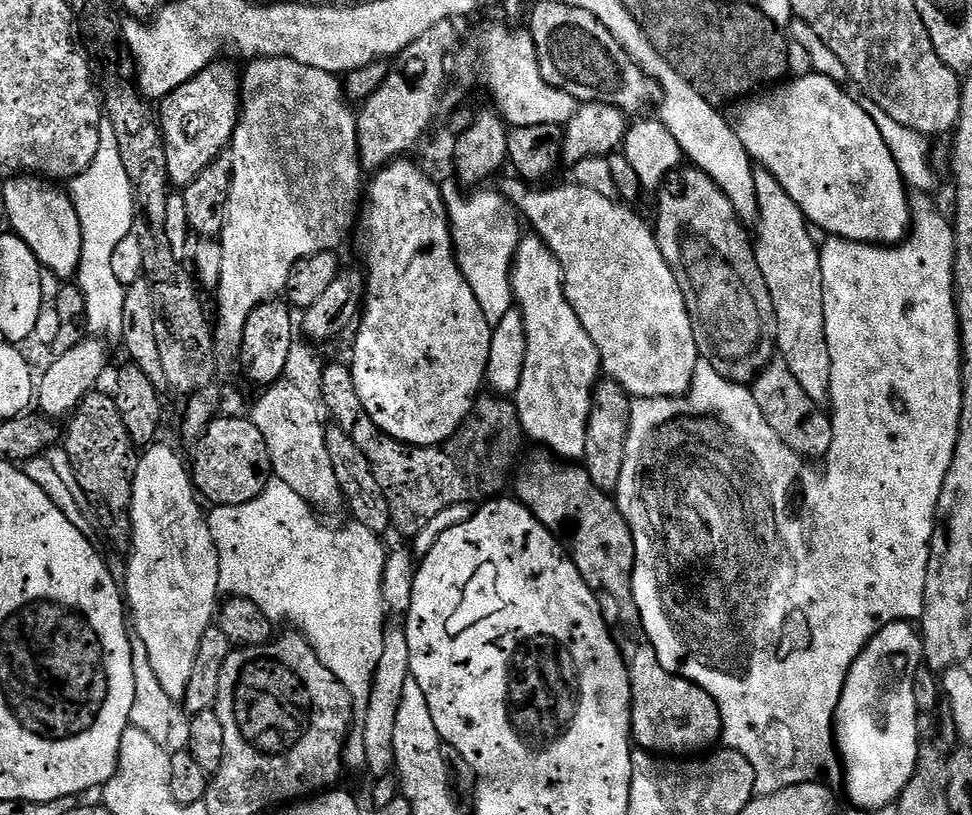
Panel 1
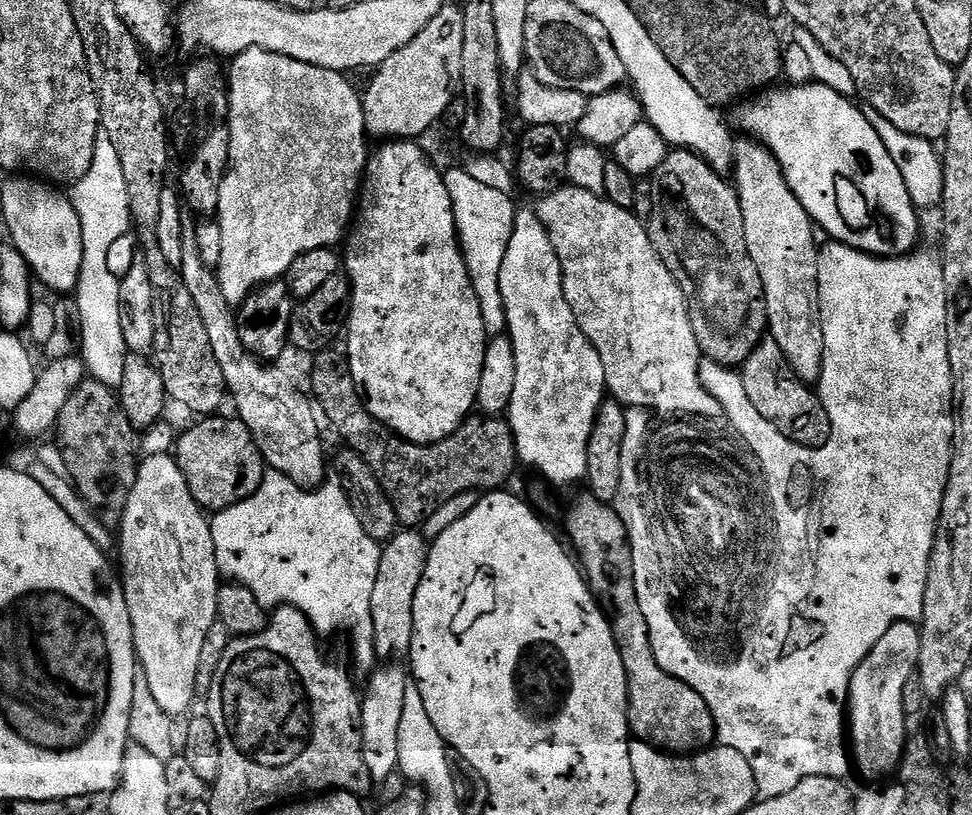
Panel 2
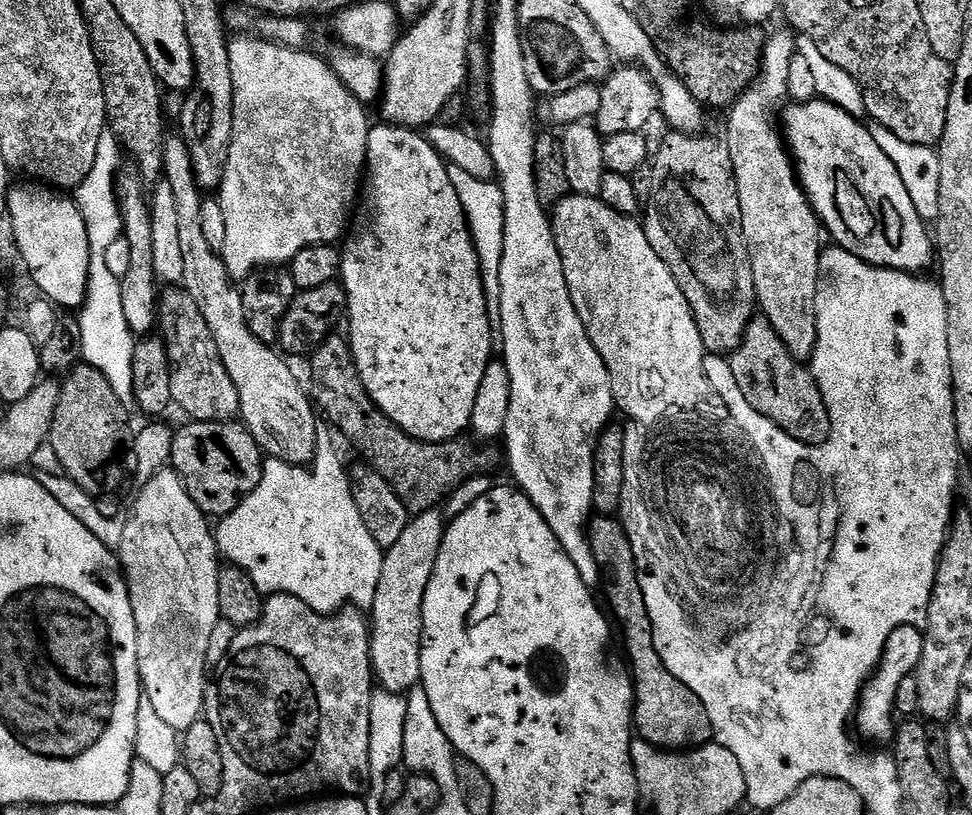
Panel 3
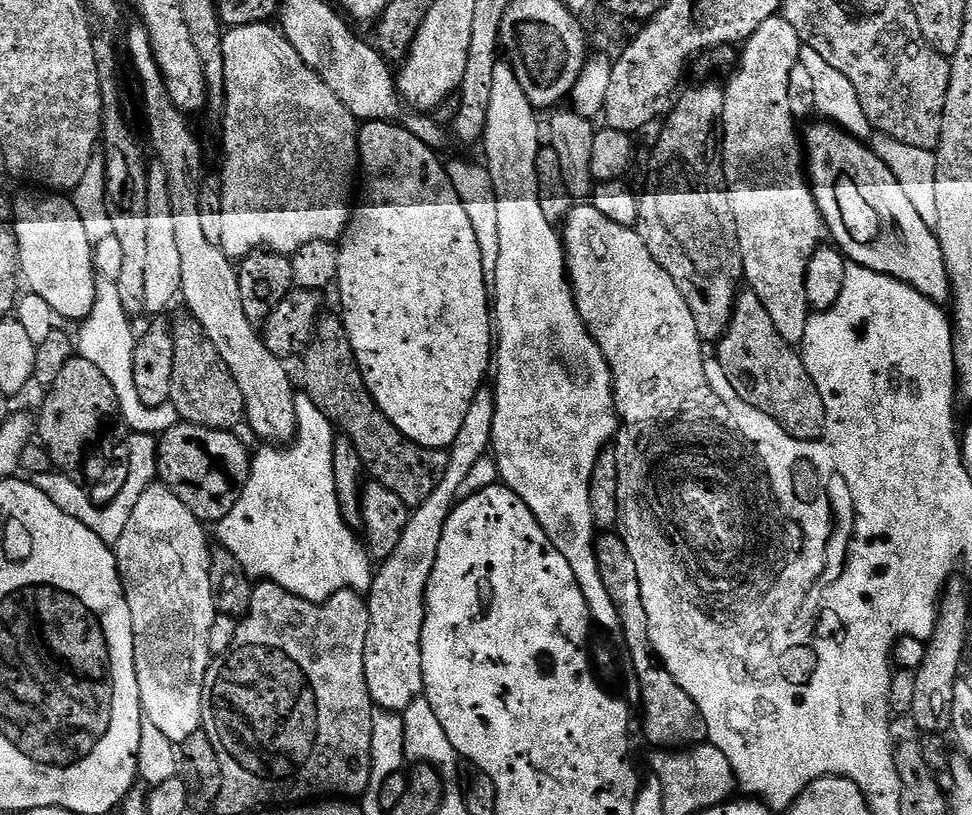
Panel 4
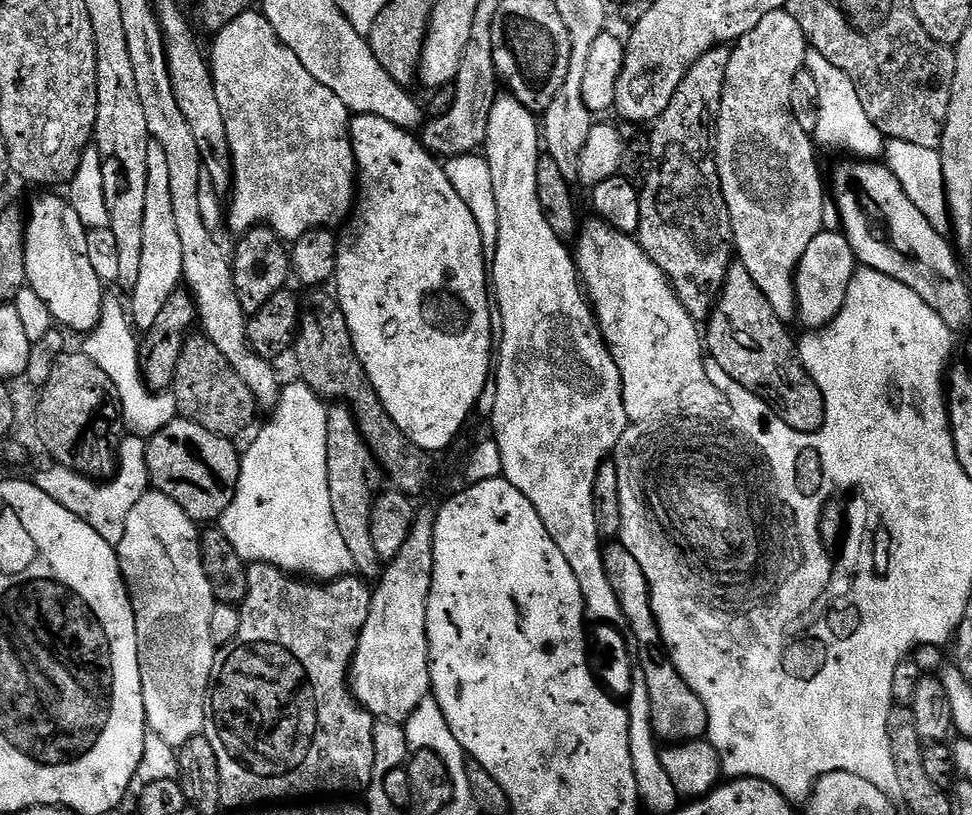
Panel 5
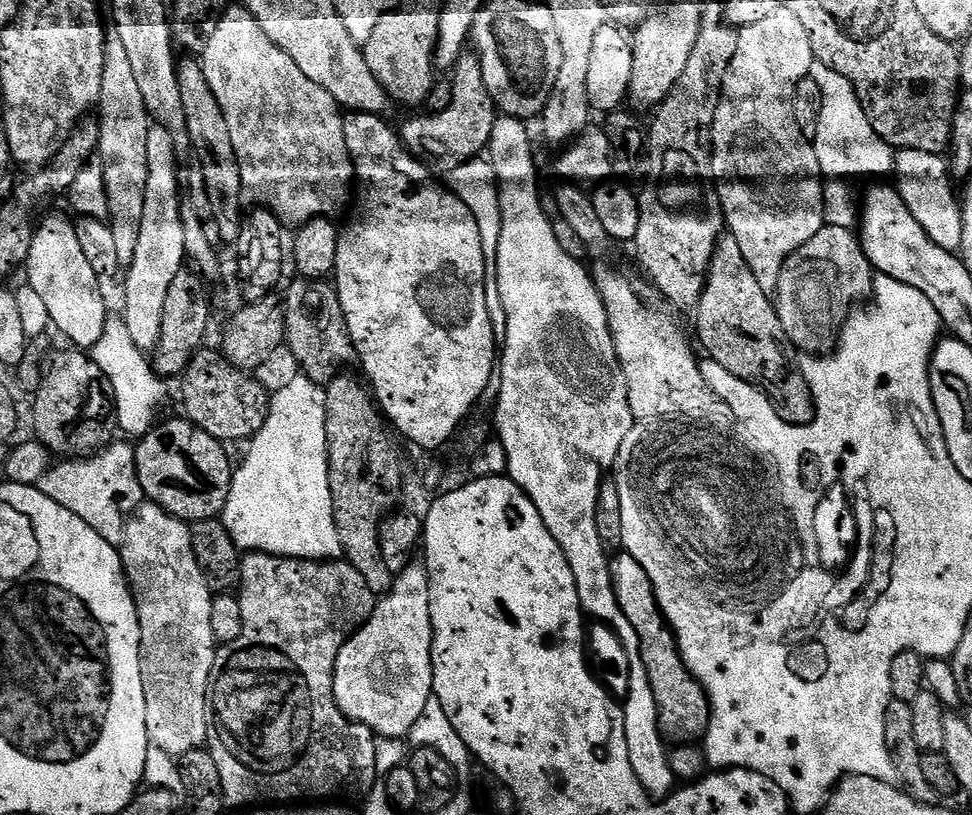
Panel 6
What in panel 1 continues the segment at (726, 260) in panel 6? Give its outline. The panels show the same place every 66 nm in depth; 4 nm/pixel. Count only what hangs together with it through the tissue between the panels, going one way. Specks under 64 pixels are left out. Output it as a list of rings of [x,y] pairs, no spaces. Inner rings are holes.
[[[779,358],[772,359],[760,371],[760,375],[752,381],[750,387],[752,397],[758,402],[758,410],[766,418],[766,422],[770,422],[770,430],[774,430],[774,434],[778,434],[778,438],[782,438],[782,442],[786,446],[790,446],[790,450],[794,450],[809,462],[820,462],[820,459],[823,461],[832,452],[831,415],[821,405],[816,404],[814,398],[810,398],[810,394],[806,394],[806,390],[802,390],[798,378],[794,378],[794,373],[791,372],[786,361]]]

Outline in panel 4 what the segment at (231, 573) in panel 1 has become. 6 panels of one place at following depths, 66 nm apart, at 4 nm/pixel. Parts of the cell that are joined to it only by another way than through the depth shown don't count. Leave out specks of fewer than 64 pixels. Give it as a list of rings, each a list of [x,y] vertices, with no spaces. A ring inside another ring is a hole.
[[[306,394],[297,395],[296,439],[291,441],[287,446],[264,446],[264,449],[260,453],[255,453],[252,456],[250,478],[246,482],[246,486],[242,490],[242,494],[238,498],[234,510],[230,510],[230,514],[226,514],[226,518],[222,518],[215,525],[216,536],[220,539],[217,540],[219,547],[230,550],[230,554],[234,554],[234,558],[238,558],[238,562],[242,562],[244,571],[249,576],[260,582],[270,580],[278,586],[290,590],[292,594],[298,594],[300,598],[306,598],[315,604],[322,604],[334,594],[338,594],[347,588],[351,588],[354,592],[366,594],[372,588],[372,577],[374,575],[374,561],[367,547],[362,543],[361,537],[353,529],[348,527],[348,523],[344,520],[344,515],[340,509],[338,494],[336,493],[336,486],[334,484],[334,462],[332,461],[337,437],[335,435],[332,436],[332,432],[334,433],[332,421],[326,418],[326,414],[322,414],[322,410],[318,410],[318,406],[314,406],[311,398]]]

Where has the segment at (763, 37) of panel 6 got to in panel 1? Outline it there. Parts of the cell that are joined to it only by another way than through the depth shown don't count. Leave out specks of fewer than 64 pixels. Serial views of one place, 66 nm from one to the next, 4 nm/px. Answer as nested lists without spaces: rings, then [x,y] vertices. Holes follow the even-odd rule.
[[[756,170],[757,210],[754,221],[754,247],[758,270],[766,278],[776,315],[776,350],[779,359],[787,362],[794,378],[821,406],[829,403],[830,346],[826,346],[826,314],[822,290],[822,266],[818,240],[812,237],[810,221],[799,206],[786,194],[773,172]]]

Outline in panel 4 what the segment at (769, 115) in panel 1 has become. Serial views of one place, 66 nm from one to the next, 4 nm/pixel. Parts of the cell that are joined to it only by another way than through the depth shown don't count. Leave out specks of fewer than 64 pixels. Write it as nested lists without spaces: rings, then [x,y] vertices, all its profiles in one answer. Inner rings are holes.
[[[819,123],[809,130],[808,136],[806,132],[806,168],[810,173],[812,192],[816,196],[820,215],[824,217],[827,231],[832,231],[832,236],[836,239],[833,240],[835,247],[839,248],[851,263],[900,280],[921,292],[927,300],[941,306],[947,305],[952,298],[952,287],[946,272],[942,246],[938,246],[934,229],[926,226],[921,215],[914,210],[913,203],[902,190],[890,166],[863,139],[851,136],[839,124]]]

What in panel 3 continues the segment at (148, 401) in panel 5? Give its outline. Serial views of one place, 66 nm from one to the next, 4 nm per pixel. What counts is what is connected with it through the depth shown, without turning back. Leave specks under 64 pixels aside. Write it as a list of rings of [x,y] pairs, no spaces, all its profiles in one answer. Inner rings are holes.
[[[92,274],[88,279],[88,293],[85,294],[85,300],[78,312],[78,319],[82,326],[82,360],[91,368],[98,369],[105,378],[114,386],[114,394],[125,406],[135,405],[134,390],[134,370],[132,369],[132,355],[136,340],[132,335],[130,326],[126,326],[126,318],[122,311],[122,286],[120,280],[107,274]]]

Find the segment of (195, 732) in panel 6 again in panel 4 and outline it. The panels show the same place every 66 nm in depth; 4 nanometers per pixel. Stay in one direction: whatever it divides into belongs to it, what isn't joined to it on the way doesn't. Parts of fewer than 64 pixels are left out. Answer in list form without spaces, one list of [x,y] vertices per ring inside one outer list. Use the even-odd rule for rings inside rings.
[[[154,482],[138,498],[138,506],[134,506],[134,514],[130,514],[130,522],[126,522],[126,531],[122,533],[122,538],[114,546],[116,554],[116,565],[120,568],[120,575],[124,581],[124,597],[130,606],[130,618],[132,619],[132,629],[134,630],[134,666],[138,674],[138,690],[140,691],[140,706],[143,719],[154,722],[166,738],[174,745],[183,744],[190,734],[201,731],[204,722],[204,679],[208,673],[208,666],[213,659],[210,650],[210,626],[214,626],[214,618],[218,615],[214,606],[214,594],[210,586],[210,558],[212,548],[208,544],[208,536],[204,533],[205,525],[192,513],[190,506],[178,498],[178,494],[171,492],[163,482]]]

